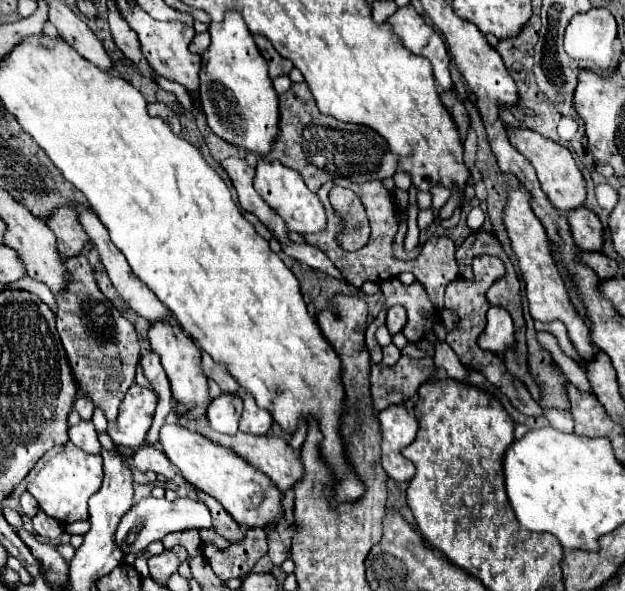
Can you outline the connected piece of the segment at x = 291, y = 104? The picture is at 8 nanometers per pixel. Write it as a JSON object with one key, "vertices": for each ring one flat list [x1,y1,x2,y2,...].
{"vertices":[[293,83,291,89,279,95,279,135,273,141,267,161,281,161,301,173,305,185,317,193,319,187,333,179,349,179,353,183,365,183,373,179,393,177,397,171,395,153,391,153,387,141,367,125,343,123,333,117,321,115,315,99,305,83]]}

